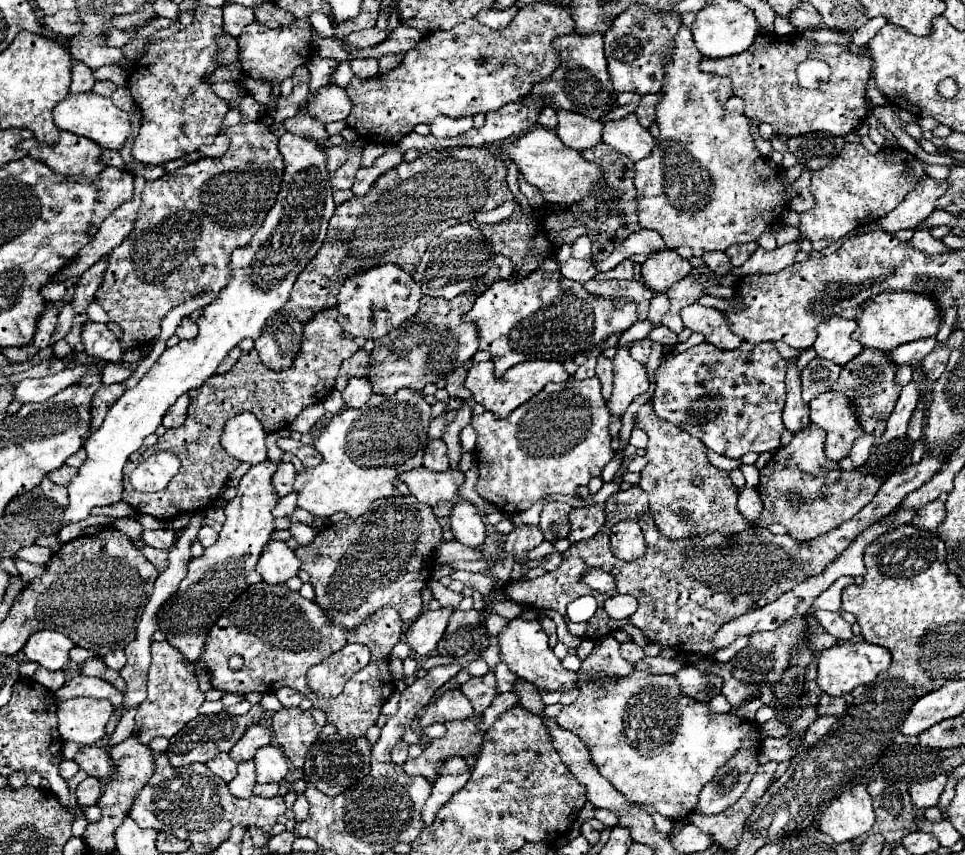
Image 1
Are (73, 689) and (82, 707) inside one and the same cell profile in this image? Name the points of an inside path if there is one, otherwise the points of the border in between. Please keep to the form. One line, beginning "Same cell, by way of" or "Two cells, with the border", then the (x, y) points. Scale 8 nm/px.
Two cells, with the border (58, 702), (63, 702), (66, 700), (71, 700), (72, 698), (79, 697), (106, 699), (112, 702), (115, 711), (105, 727), (105, 735), (107, 737)

